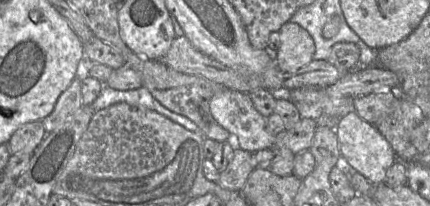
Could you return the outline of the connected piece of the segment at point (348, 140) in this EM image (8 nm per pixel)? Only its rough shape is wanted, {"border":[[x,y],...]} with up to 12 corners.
{"border":[[352,111],[336,134],[343,160],[374,185],[397,158]]}

